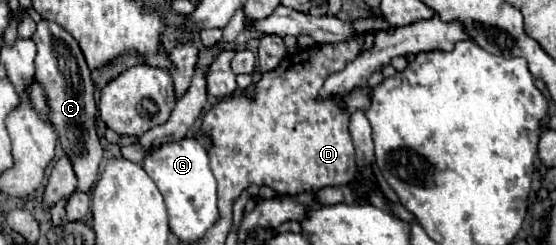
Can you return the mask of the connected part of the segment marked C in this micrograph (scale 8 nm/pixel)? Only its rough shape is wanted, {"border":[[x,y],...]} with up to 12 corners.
{"border":[[42,20],[36,80],[78,190],[98,178],[94,82],[76,40]]}

